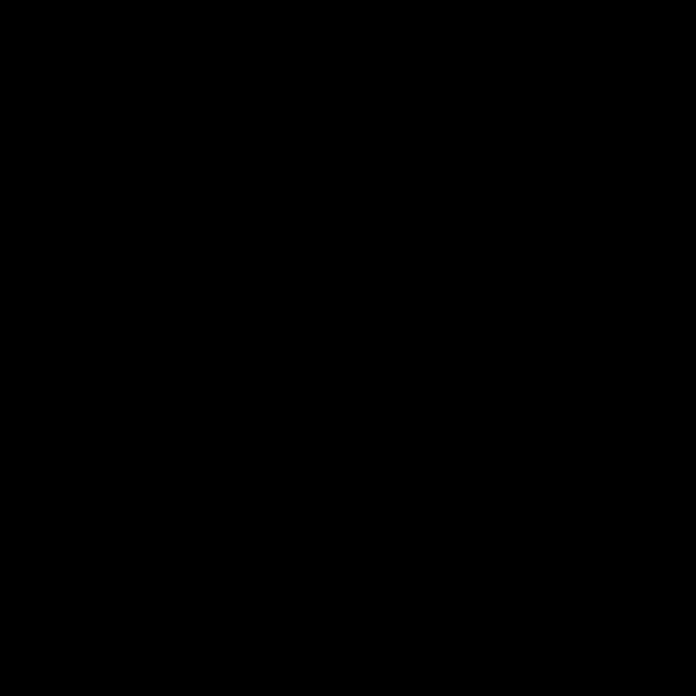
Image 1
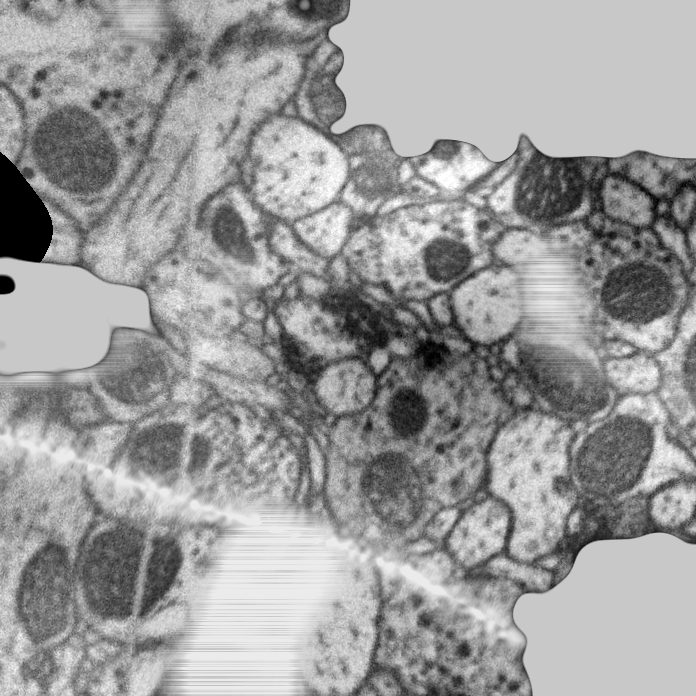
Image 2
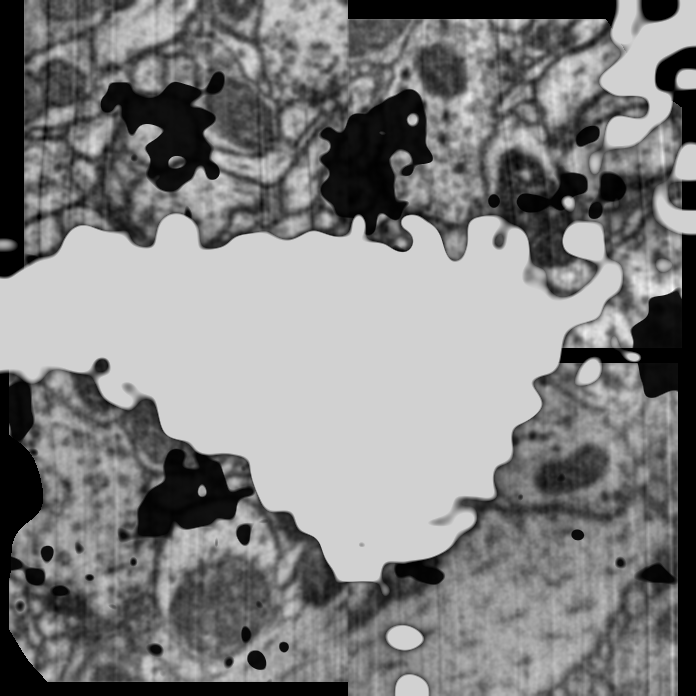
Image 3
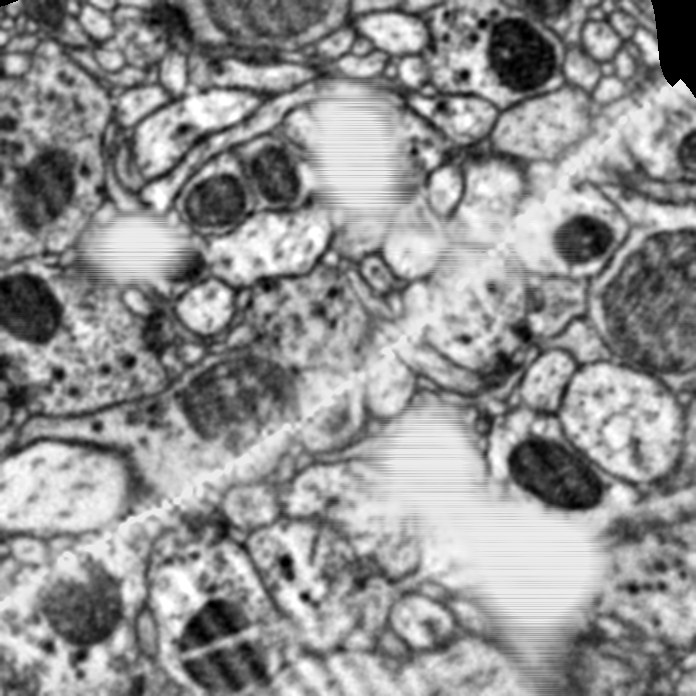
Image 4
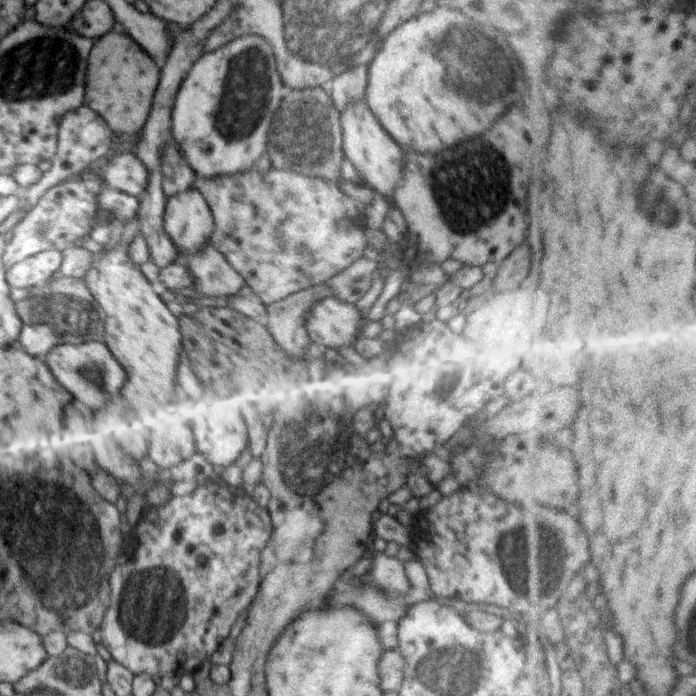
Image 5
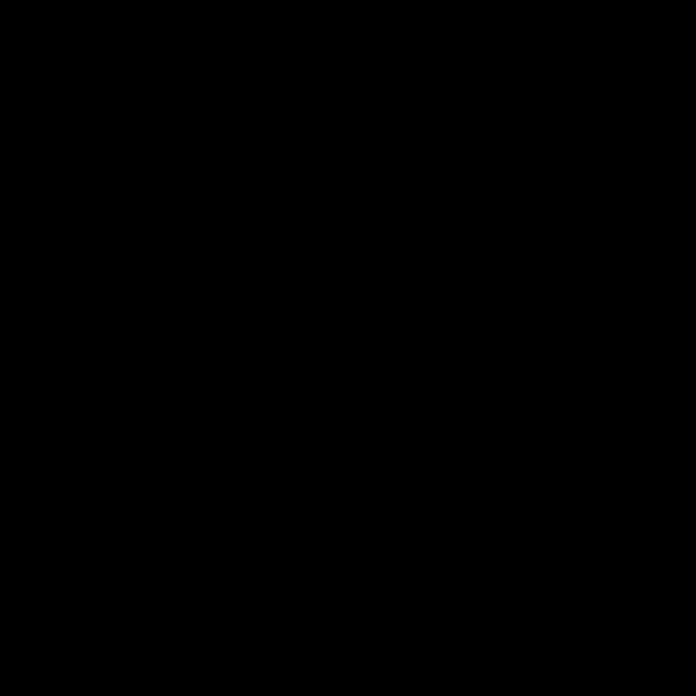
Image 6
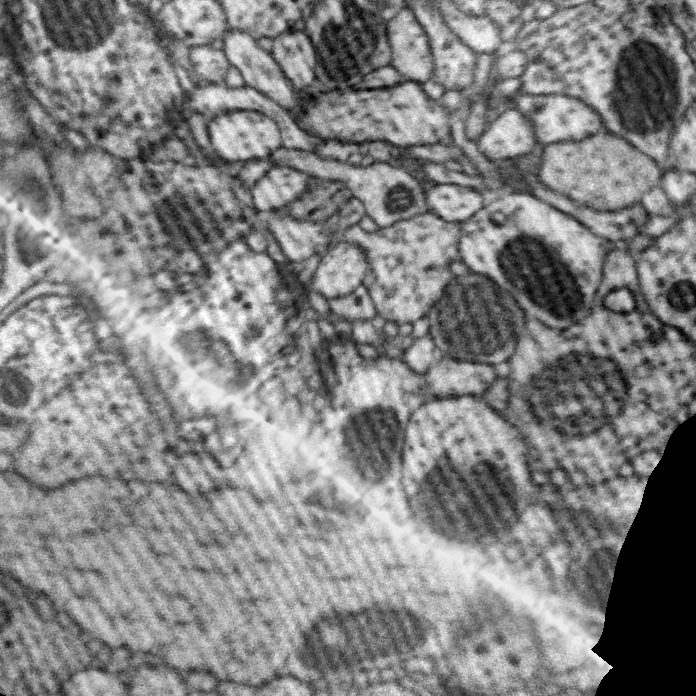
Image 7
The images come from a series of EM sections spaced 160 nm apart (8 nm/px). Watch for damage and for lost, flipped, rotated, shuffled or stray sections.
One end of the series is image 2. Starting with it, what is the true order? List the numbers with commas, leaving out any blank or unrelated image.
2, 4, 5, 7, 3

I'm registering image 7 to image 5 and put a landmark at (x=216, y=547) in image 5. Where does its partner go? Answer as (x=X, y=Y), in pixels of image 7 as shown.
(x=115, y=96)

